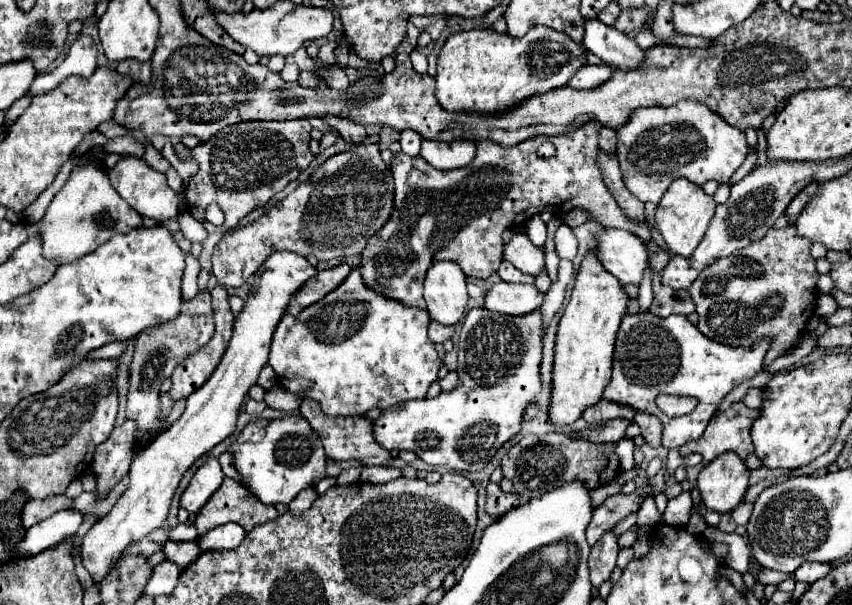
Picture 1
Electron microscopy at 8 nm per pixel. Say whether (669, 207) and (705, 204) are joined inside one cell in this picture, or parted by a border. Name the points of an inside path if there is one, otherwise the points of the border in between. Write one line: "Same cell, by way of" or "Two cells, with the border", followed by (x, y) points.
Same cell, by way of (687, 208)

